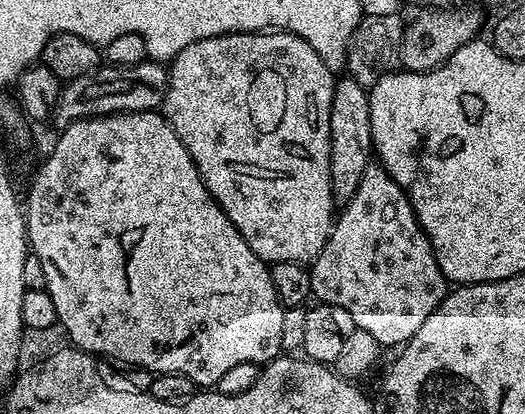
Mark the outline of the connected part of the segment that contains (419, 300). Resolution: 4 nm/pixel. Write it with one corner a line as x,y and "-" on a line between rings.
370,165
363,173
363,181
359,181
359,189
355,189
355,197
348,199
343,204
345,211
336,216
333,232
329,234
329,239
323,245
323,249
317,254
316,259
313,260
309,267
309,276
311,277
311,289
313,290
312,298
317,303
330,303
339,309
351,313
351,321
354,328
358,331
366,331
371,333
371,337
375,337
375,341
381,343
382,348
394,349
400,348
402,345
408,343
411,337
415,337
415,333
419,333
419,325
423,325
423,321
427,321
427,317
431,317
431,313
435,313
435,309
444,301
447,294
447,280
445,274
439,269
439,261
437,260
437,253
433,250
429,234
421,228
421,221
415,217
413,212
413,202
409,200
409,195
406,193
404,187
397,184
397,180
393,179
389,172
380,165

